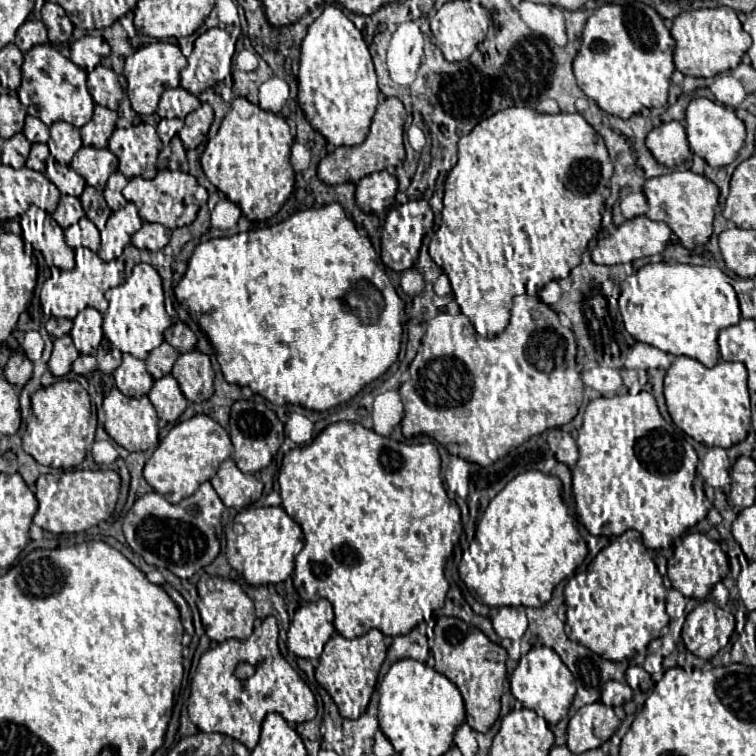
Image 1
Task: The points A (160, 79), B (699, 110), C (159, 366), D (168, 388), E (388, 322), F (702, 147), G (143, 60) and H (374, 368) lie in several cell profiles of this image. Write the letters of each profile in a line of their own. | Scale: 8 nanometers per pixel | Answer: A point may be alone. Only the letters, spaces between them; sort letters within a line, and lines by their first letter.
A G
B F
C
D
E H

